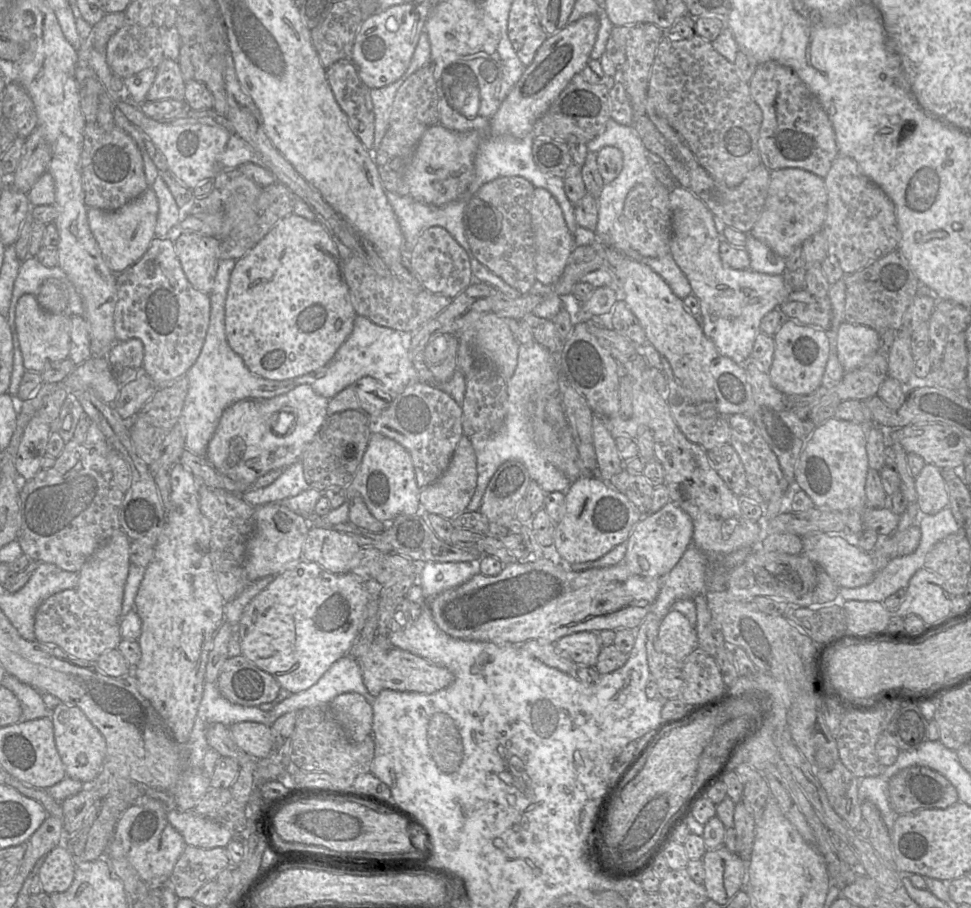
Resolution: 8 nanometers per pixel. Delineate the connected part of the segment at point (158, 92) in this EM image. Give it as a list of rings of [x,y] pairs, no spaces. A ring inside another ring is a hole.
[[[164,58],[157,67],[157,74],[147,93],[146,101],[164,99],[183,101],[185,84],[179,62]]]

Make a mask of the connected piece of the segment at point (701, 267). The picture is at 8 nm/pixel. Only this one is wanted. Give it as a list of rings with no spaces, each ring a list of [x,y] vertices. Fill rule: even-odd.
[[[675,186],[670,191],[669,203],[672,222],[670,253],[686,276],[692,294],[698,299],[702,330],[721,356],[741,364],[750,357],[763,317],[778,309],[792,290],[782,275],[734,270],[725,266],[720,258],[722,239],[716,230],[714,215],[689,190]]]

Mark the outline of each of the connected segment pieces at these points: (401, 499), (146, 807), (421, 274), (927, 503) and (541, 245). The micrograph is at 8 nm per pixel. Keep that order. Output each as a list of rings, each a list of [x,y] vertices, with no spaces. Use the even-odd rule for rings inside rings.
[[[372,433],[355,477],[346,487],[346,500],[360,496],[377,520],[389,523],[398,515],[417,513],[419,492],[409,452],[395,440]]]
[[[146,798],[141,804],[131,805],[117,821],[114,838],[119,838],[126,857],[150,890],[161,890],[169,880],[173,868],[186,843],[181,834],[167,820],[168,807],[158,799]]]
[[[430,227],[419,236],[409,252],[409,261],[422,287],[435,295],[454,299],[473,280],[465,250],[441,227]]]
[[[925,464],[915,478],[917,507],[921,515],[934,515],[949,506],[949,495],[941,469]]]
[[[545,189],[534,190],[530,208],[531,224],[535,238],[536,281],[545,286],[554,285],[561,277],[575,244],[569,232],[563,213],[555,198]]]

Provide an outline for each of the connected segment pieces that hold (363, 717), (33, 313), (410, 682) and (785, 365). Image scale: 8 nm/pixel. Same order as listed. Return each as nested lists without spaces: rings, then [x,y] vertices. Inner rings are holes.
[[[340,694],[328,704],[328,709],[353,742],[363,742],[372,736],[373,709],[362,695]]]
[[[32,294],[22,295],[16,305],[15,325],[26,371],[43,372],[50,364],[69,357],[70,317],[43,310]]]
[[[376,635],[367,652],[357,661],[362,670],[363,682],[368,692],[375,698],[385,689],[433,694],[454,681],[454,675],[447,668],[393,646],[388,636]]]
[[[786,319],[773,339],[774,355],[769,377],[778,391],[787,395],[809,395],[821,386],[830,351],[826,331]]]

